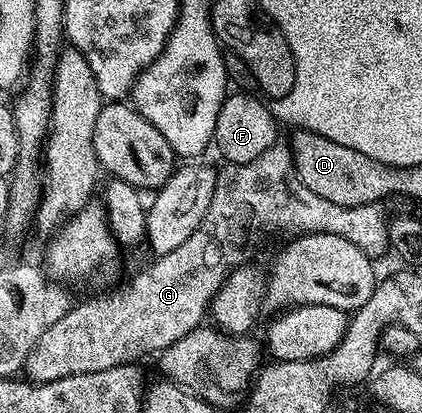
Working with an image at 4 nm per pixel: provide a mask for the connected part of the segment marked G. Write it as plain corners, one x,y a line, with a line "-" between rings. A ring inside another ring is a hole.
288,144
272,145
259,159
251,159
251,163
238,165
226,164
217,174
215,195
211,195
211,203
203,215
203,223
195,227
195,231
187,238
187,243
175,247
175,251
162,253
150,263
146,269
141,269
126,285
118,287
114,293
106,297
93,297
82,305
74,304
59,319
59,323
51,323
43,335
29,352
23,366
28,380
33,383
44,383
63,379
67,375
79,375
91,371
107,371
116,365
136,362
136,357
144,353
160,354
162,349
171,347
183,335
206,320
207,310
212,306
213,297
229,278
229,274
242,264
241,261
248,255
249,249
257,245
261,232
277,233
280,229
297,229
298,234
307,233
334,233
343,235
350,243
355,243
359,251
363,251
369,258
377,259
381,252
390,248
388,241
389,217
385,213
385,205
376,203
363,207
339,207
335,203
327,203
327,199
319,199
315,191
307,191
297,177
293,166
293,153

